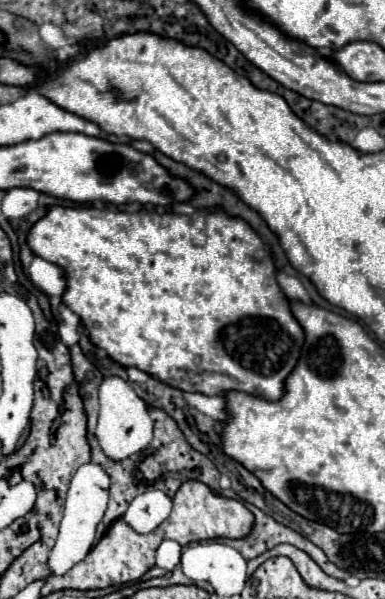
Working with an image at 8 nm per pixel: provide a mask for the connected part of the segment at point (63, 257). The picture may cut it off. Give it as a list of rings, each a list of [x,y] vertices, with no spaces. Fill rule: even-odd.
[[[54,205],[48,209],[46,217],[40,219],[30,229],[28,245],[38,257],[60,265],[66,271],[68,289],[62,295],[62,303],[66,303],[66,307],[70,307],[76,315],[80,315],[84,327],[90,333],[92,343],[100,349],[106,349],[108,355],[116,363],[120,363],[122,367],[126,367],[126,369],[138,367],[140,371],[154,375],[160,381],[164,381],[166,385],[176,387],[186,393],[226,395],[228,391],[242,391],[242,393],[256,395],[256,397],[262,397],[268,401],[278,401],[284,397],[286,379],[296,369],[298,359],[300,359],[300,351],[304,347],[304,329],[300,327],[300,323],[292,315],[290,301],[286,299],[286,295],[278,287],[278,281],[276,281],[278,269],[274,265],[274,259],[266,253],[262,239],[256,235],[256,231],[252,231],[252,227],[246,221],[232,219],[232,217],[224,215],[220,209],[198,211],[192,217],[186,217],[186,215],[174,215],[174,213],[164,213],[164,215],[146,213],[146,211],[112,213],[108,209],[94,209],[94,207],[78,207],[78,209],[68,207],[66,209],[66,207]]]

